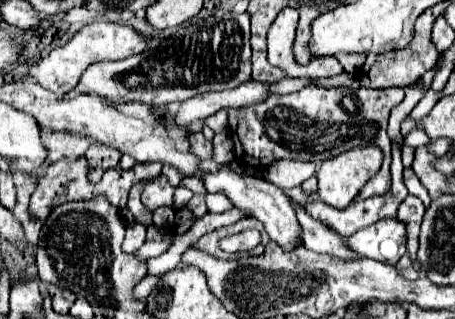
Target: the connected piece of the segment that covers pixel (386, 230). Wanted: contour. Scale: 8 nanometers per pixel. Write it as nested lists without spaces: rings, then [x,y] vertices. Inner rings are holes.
[[[396,217],[382,219],[350,235],[348,245],[358,255],[396,265],[406,253],[406,227]]]

